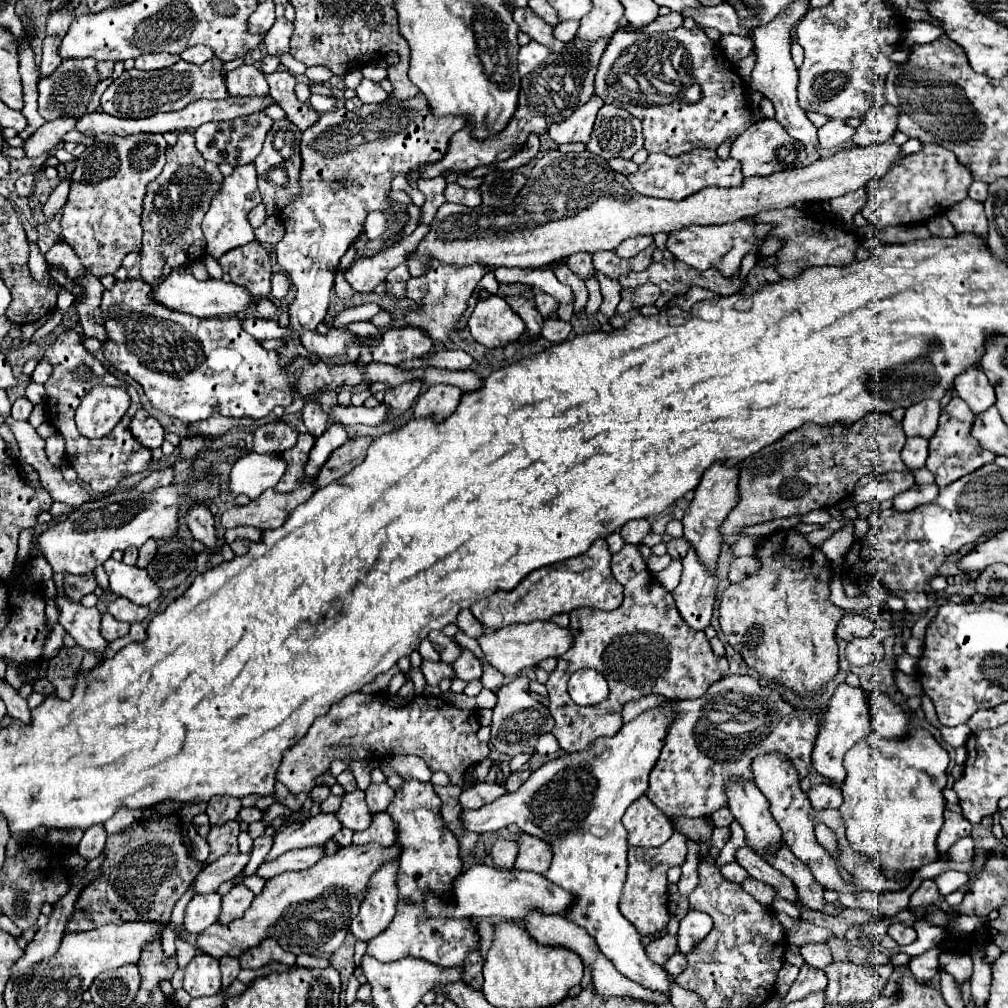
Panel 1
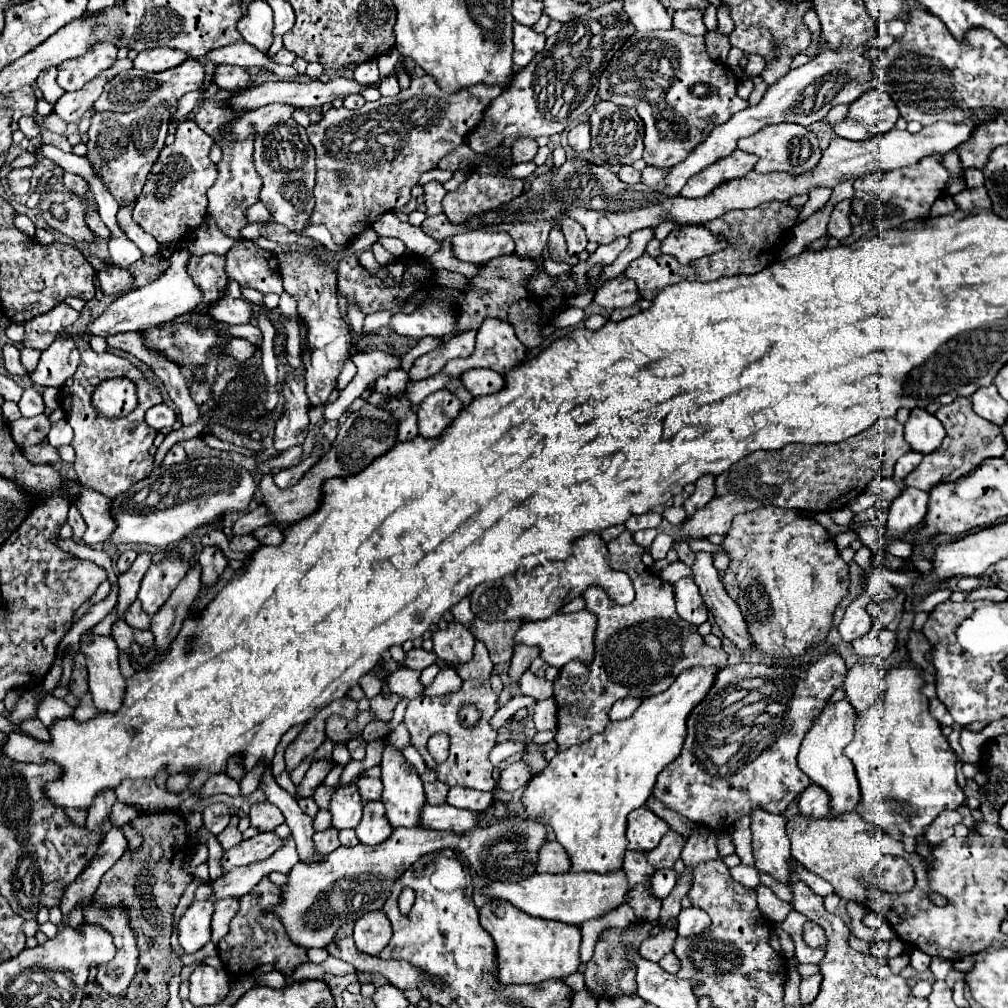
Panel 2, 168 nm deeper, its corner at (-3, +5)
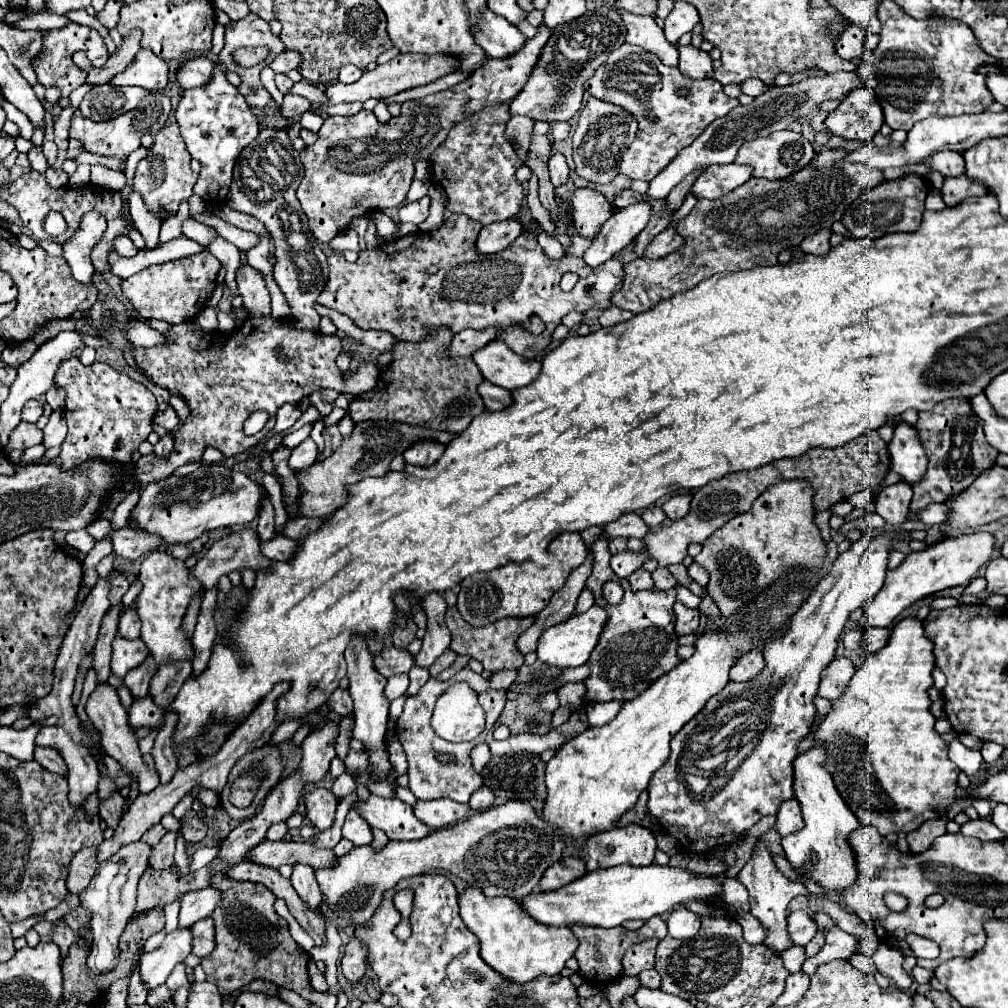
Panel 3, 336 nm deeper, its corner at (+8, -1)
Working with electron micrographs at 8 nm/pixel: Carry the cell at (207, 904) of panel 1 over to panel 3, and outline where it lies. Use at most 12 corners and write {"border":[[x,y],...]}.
{"border":[[175,928],[141,960],[149,990],[191,954],[191,928]]}

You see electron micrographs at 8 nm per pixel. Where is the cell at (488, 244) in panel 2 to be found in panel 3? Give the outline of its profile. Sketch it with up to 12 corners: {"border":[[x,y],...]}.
{"border":[[517,220],[481,228],[475,246],[481,254],[501,252],[523,232]]}

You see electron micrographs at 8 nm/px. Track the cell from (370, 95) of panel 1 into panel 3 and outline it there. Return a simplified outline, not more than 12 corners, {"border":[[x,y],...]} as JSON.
{"border":[[347,64],[339,72],[341,84],[357,82],[361,72],[357,66]]}

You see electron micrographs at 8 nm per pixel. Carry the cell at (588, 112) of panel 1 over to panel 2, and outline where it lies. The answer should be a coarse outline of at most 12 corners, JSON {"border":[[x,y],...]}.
{"border":[[588,122],[568,132],[568,144],[576,152],[590,148]]}

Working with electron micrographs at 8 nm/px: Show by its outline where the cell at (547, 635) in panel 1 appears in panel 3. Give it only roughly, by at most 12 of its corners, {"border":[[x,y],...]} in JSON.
{"border":[[599,606],[543,632],[537,658],[559,670],[589,660],[607,614]]}

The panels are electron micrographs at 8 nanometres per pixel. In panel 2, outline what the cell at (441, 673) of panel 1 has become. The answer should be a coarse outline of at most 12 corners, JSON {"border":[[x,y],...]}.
{"border":[[424,648],[406,652],[404,668],[424,670],[436,662],[434,652]]}

